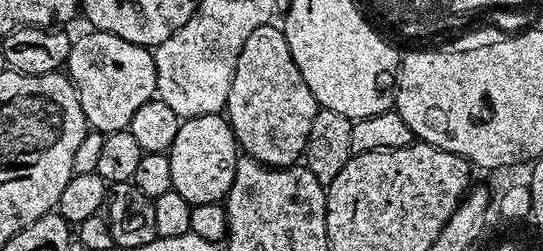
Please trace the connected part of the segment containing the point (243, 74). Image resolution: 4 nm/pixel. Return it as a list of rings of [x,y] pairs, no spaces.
[[[275,24],[254,29],[237,56],[225,107],[235,141],[240,147],[250,147],[255,159],[268,166],[294,166],[304,157],[309,128],[320,109],[309,84],[301,80],[282,29]]]

